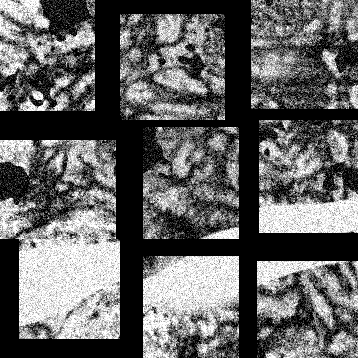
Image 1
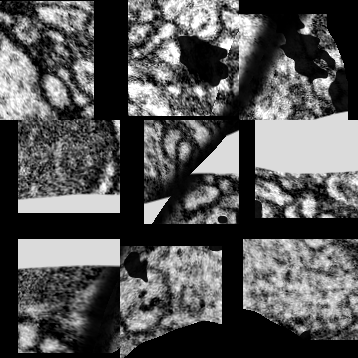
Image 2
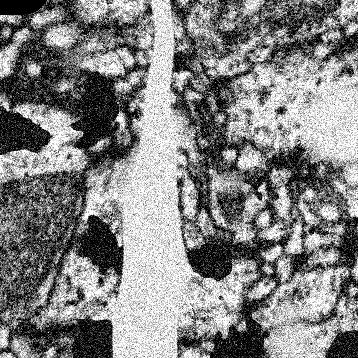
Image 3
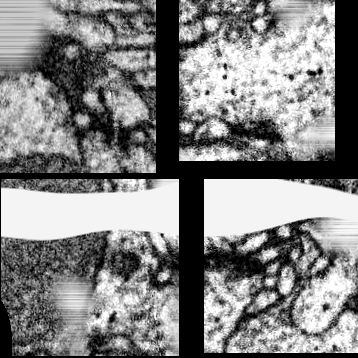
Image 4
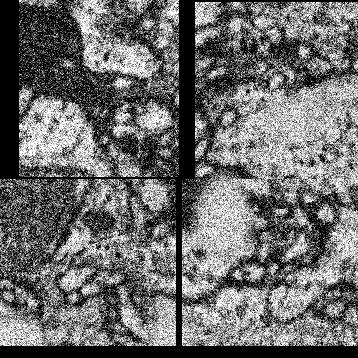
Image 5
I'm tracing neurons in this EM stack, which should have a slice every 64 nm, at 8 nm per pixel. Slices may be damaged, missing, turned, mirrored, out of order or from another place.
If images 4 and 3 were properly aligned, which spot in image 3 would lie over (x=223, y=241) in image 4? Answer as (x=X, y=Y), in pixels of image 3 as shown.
(x=218, y=220)

